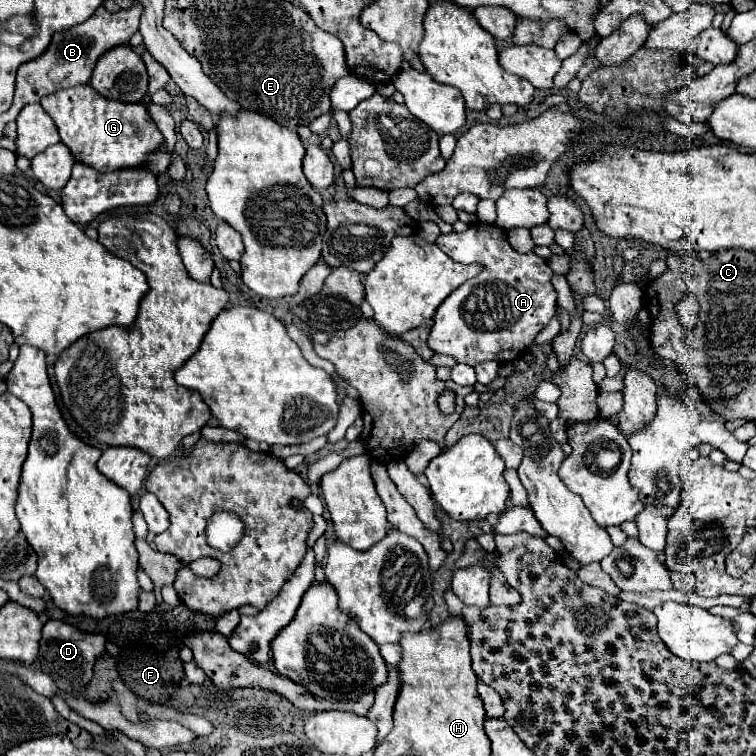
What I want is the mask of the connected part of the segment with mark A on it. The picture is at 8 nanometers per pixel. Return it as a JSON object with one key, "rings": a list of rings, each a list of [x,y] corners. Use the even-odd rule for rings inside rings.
{"rings":[[[471,224],[465,232],[441,234],[435,244],[455,262],[483,262],[485,270],[471,282],[453,290],[447,302],[433,316],[427,346],[435,354],[453,356],[457,362],[475,366],[477,362],[513,362],[535,336],[551,322],[557,306],[557,292],[551,284],[553,272],[547,260],[535,254],[519,254],[507,242],[503,228],[495,224]]]}

